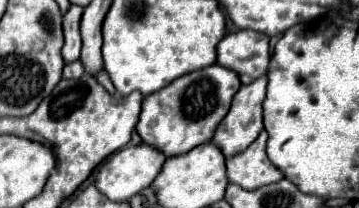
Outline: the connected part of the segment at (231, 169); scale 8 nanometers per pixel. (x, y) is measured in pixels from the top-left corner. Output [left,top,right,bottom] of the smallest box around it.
[226,131,284,189]

